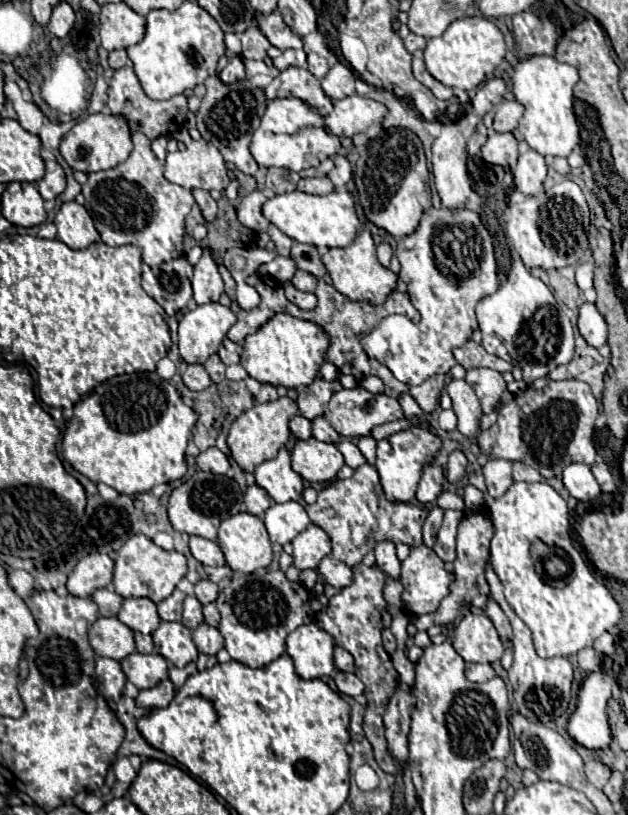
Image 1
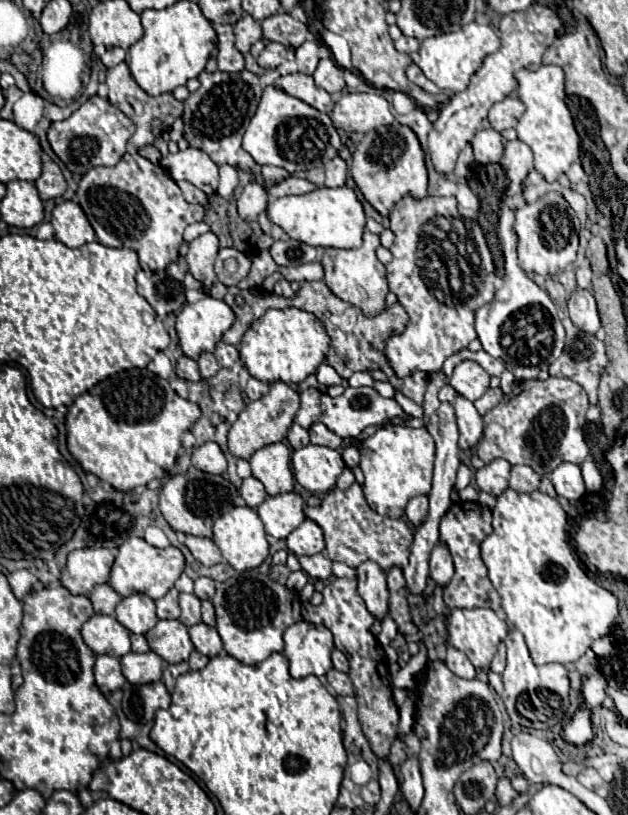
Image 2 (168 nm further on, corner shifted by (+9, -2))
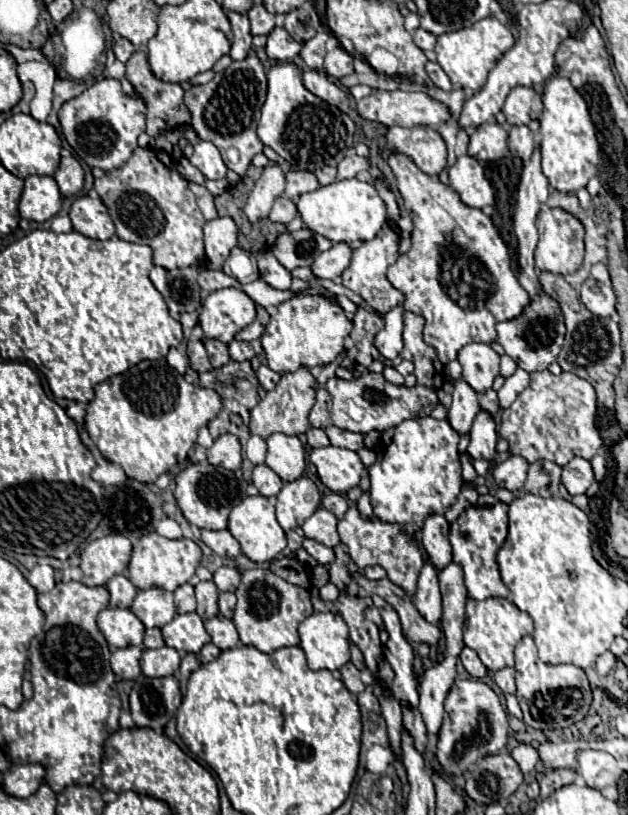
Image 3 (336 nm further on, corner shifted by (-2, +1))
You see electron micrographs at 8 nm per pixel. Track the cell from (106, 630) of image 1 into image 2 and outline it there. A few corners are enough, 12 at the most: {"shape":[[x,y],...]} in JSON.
{"shape":[[107,614],[91,616],[81,628],[95,654],[125,656],[129,630]]}

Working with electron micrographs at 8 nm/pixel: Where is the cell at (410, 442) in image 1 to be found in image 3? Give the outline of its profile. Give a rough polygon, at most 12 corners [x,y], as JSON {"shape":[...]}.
{"shape":[[434,417],[382,433],[374,515],[414,535],[462,485],[458,435]]}

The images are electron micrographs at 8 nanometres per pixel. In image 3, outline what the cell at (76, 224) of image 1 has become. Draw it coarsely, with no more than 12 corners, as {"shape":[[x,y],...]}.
{"shape":[[78,197],[70,207],[74,231],[100,241],[114,223],[100,199]]}

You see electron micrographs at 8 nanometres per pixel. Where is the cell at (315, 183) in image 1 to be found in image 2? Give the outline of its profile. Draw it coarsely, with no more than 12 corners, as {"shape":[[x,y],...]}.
{"shape":[[285,178],[269,188],[273,198],[307,194],[317,186],[309,180]]}

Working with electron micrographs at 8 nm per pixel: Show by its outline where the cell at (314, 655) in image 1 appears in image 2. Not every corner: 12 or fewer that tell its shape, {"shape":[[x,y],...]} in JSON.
{"shape":[[301,620],[285,630],[293,678],[333,668],[329,628]]}

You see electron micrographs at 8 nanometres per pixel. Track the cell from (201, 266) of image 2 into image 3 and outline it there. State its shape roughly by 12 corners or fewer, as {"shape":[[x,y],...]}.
{"shape":[[230,217],[204,225],[206,261],[222,269],[236,247],[238,227]]}

